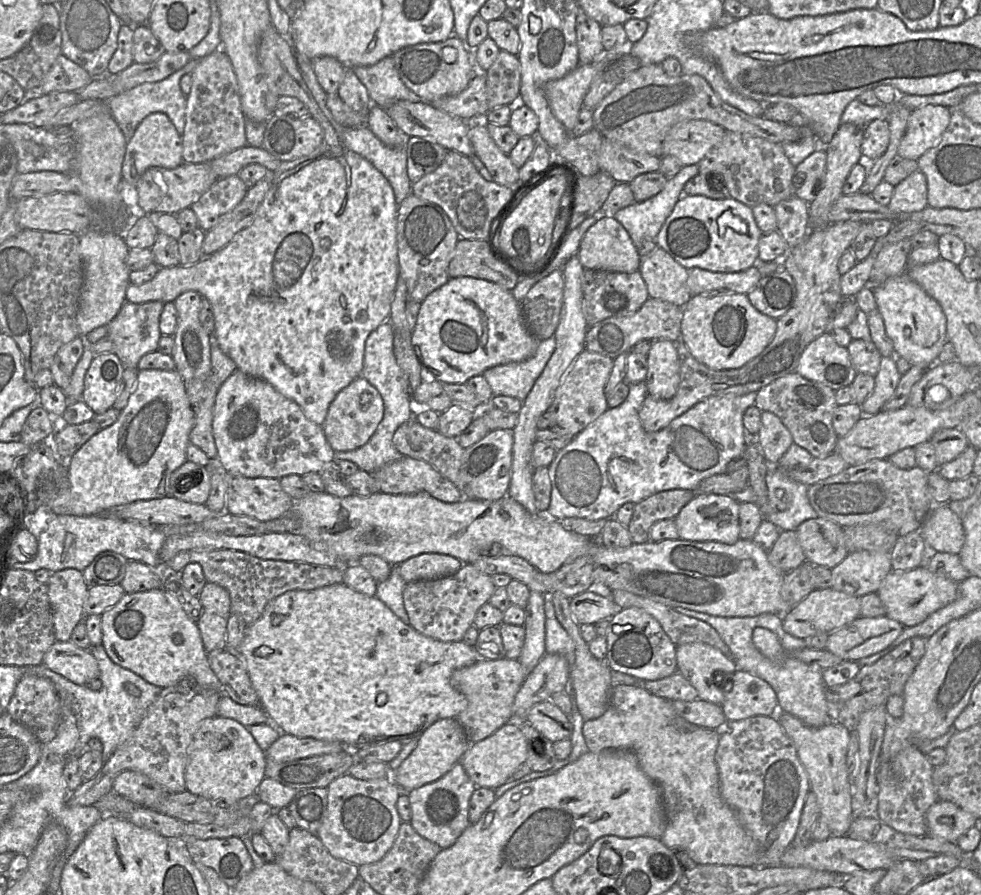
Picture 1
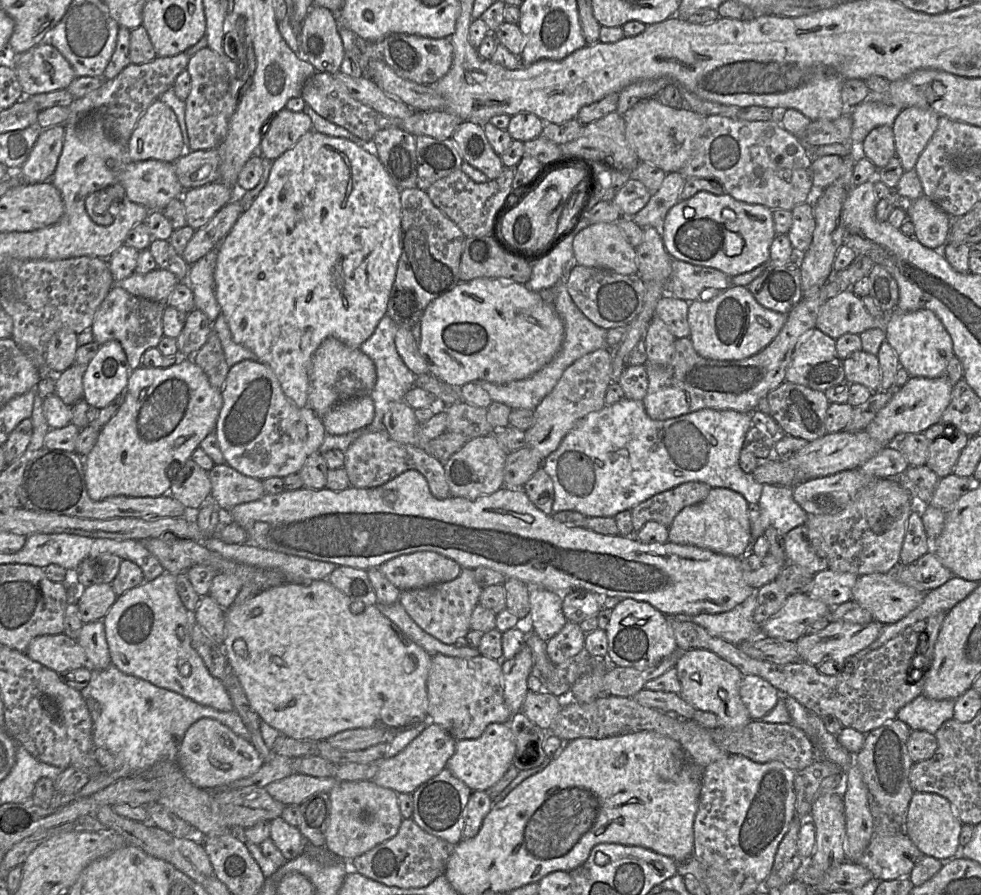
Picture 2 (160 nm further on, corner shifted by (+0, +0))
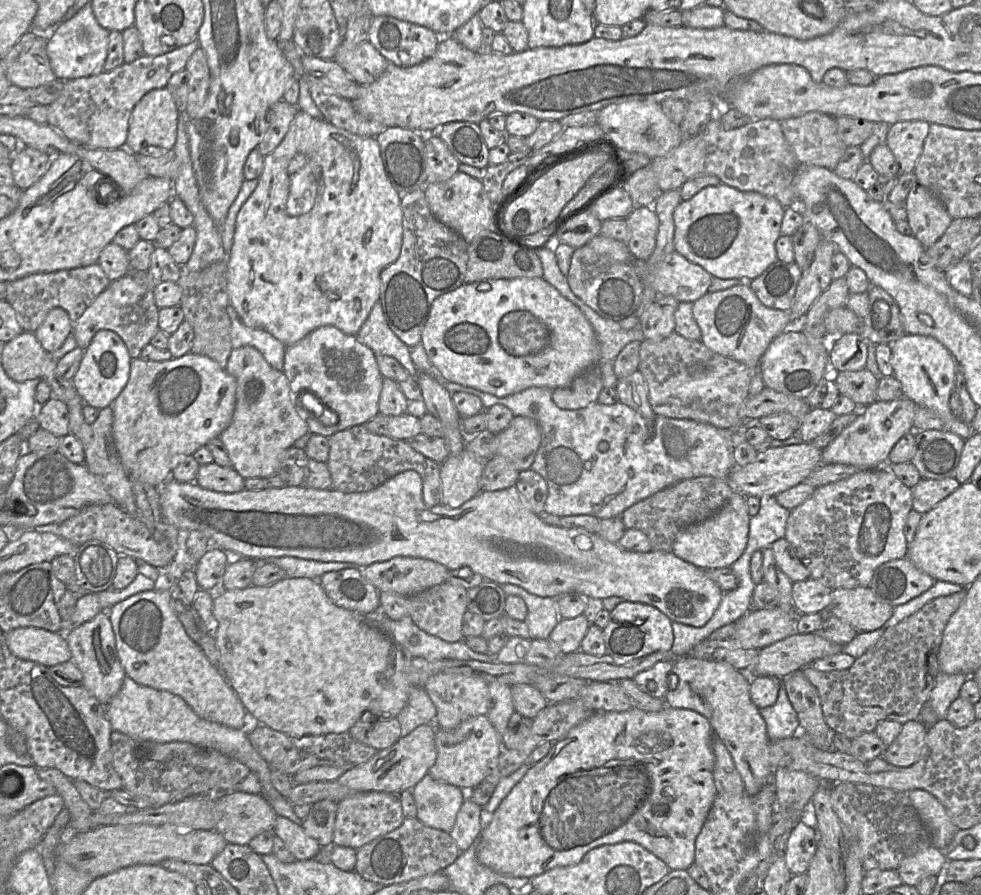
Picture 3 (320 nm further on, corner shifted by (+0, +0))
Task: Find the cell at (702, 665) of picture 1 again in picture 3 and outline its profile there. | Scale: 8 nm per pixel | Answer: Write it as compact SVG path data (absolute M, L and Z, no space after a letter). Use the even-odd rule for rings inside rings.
M685 656L673 662L668 675L668 691L663 700L668 707L693 710L709 721L714 737L721 740L730 753L742 779L745 793L753 796L759 793L769 781L773 781L774 770L770 764L770 739L766 723L751 700L750 680L751 678L745 672L736 670L728 663Z

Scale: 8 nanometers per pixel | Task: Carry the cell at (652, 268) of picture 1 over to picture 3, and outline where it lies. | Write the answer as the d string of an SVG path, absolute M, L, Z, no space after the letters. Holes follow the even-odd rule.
M635 207L626 217L630 230L627 247L633 260L646 261L656 246L658 218L654 210L648 207Z

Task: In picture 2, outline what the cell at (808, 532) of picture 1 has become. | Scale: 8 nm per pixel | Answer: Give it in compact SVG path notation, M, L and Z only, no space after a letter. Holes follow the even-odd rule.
M805 524L793 528L784 536L784 553L787 563L796 564L812 574L828 568L826 558L819 556L812 548L809 542L808 529Z

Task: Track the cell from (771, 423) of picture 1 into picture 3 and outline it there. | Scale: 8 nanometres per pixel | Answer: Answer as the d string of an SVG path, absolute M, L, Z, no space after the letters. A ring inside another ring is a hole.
M741 283L726 290L707 292L692 303L693 317L700 328L700 341L710 350L743 363L751 370L749 396L759 394L765 387L759 363L770 342L798 322L792 322L789 311L763 305L749 284Z

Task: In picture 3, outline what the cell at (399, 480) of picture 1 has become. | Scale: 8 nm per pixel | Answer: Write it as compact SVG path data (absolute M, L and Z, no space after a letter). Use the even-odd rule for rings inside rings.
M356 425L328 437L329 457L326 461L332 478L332 489L345 492L366 492L383 484L395 475L414 470L420 474L423 483L423 500L427 506L436 506L442 501L441 464L414 450L407 441L394 439L370 432L364 425Z

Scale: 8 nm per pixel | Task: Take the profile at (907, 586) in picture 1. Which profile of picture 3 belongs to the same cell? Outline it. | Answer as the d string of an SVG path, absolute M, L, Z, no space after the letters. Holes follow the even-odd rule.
M867 587L834 589L826 612L851 625L858 633L879 629L893 614L891 605L881 601Z

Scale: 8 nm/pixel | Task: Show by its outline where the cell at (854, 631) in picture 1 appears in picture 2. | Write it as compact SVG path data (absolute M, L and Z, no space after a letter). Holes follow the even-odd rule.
M874 620L867 624L830 621L823 630L812 635L803 635L796 641L800 661L818 666L825 661L841 661L847 657L855 656L879 636L884 626Z

